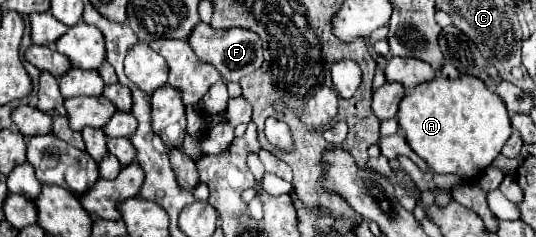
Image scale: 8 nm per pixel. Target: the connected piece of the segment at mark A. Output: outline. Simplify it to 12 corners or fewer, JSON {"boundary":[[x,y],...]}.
{"boundary":[[435,77],[399,103],[409,147],[473,179],[513,133],[481,79]]}

